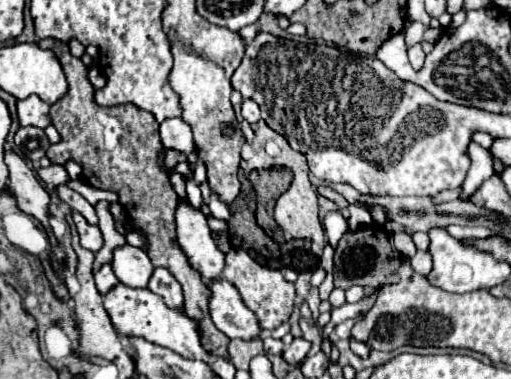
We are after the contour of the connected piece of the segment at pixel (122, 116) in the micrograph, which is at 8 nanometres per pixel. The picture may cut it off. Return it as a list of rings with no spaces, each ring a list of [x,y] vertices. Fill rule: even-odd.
[[[42,39],[42,41],[38,41],[38,45],[42,49],[52,49],[56,53],[56,57],[64,69],[64,75],[68,79],[68,85],[70,85],[66,97],[62,97],[62,101],[54,103],[50,109],[52,125],[62,135],[62,143],[50,145],[46,157],[58,165],[64,165],[66,161],[76,161],[76,163],[84,165],[84,177],[100,177],[98,181],[90,181],[90,185],[94,185],[96,189],[110,189],[120,195],[120,205],[128,213],[132,229],[140,231],[150,243],[150,249],[148,249],[150,261],[158,267],[166,267],[176,277],[176,281],[182,285],[184,313],[192,321],[198,323],[202,347],[208,353],[226,359],[230,339],[222,331],[218,331],[210,319],[208,301],[210,301],[212,291],[202,281],[200,273],[194,273],[194,269],[190,269],[186,255],[182,253],[182,249],[178,249],[176,223],[174,223],[178,195],[174,193],[174,189],[170,185],[168,173],[162,173],[162,169],[158,165],[158,149],[162,147],[162,143],[160,143],[158,123],[156,123],[154,115],[148,111],[142,111],[130,103],[116,105],[116,107],[100,107],[94,101],[94,87],[88,81],[86,65],[78,57],[70,55],[68,45],[58,39]],[[106,117],[118,121],[118,129],[120,129],[118,135],[120,133],[124,135],[122,141],[120,141],[120,137],[116,141],[110,141],[106,137],[106,135],[114,133],[114,131],[106,129],[106,123],[104,123]]]

